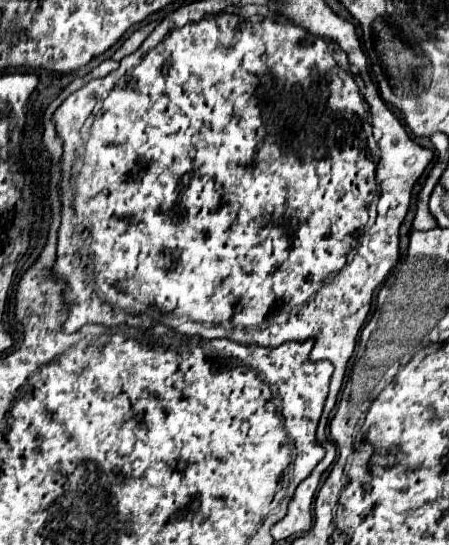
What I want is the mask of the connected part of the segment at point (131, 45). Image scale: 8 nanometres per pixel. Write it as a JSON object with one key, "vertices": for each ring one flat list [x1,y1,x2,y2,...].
{"vertices":[[151,21,151,23,147,23,147,25,143,25,143,27,139,27,137,31,133,31,125,41,123,41,123,45,113,53,113,59,115,61,121,61,125,55,129,55,129,53,133,53,133,51,137,51,139,47,141,47,141,43,151,35,151,31,155,29,155,21]]}

